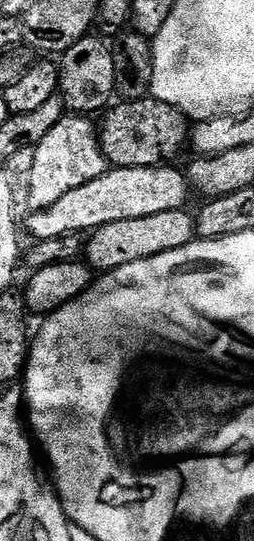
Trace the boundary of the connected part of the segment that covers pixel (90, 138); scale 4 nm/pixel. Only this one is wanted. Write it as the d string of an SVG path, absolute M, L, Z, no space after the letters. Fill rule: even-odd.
M64 115L44 139L34 146L34 161L30 164L30 200L31 210L52 207L56 199L68 195L75 187L83 183L92 183L100 174L105 173L108 162L102 154L102 142L99 130L89 116Z

